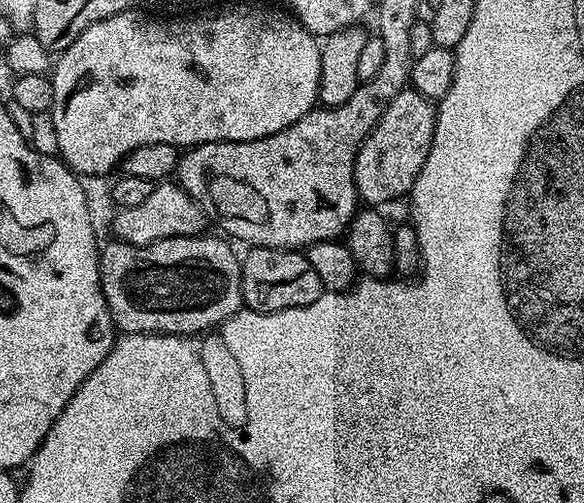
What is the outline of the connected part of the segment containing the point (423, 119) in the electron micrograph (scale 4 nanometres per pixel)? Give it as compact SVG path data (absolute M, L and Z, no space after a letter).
M410 86L400 92L398 98L394 98L394 102L390 102L390 106L386 108L371 134L364 139L364 144L356 155L356 192L365 205L384 206L380 204L388 204L399 196L407 197L411 193L414 182L432 149L437 111L437 105L433 101L418 94Z

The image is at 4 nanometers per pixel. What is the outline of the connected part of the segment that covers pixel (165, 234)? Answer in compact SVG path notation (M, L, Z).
M160 182L153 187L150 198L139 206L121 208L112 220L112 232L122 244L133 244L149 248L160 240L175 236L198 236L205 231L206 217L204 211L186 194L186 190L176 182Z

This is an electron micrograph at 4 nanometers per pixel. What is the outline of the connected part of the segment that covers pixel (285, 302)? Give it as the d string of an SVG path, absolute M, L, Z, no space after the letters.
M249 247L240 262L243 307L249 312L281 312L291 308L310 306L326 291L318 270L310 266L307 255L297 250L287 252L277 248Z

